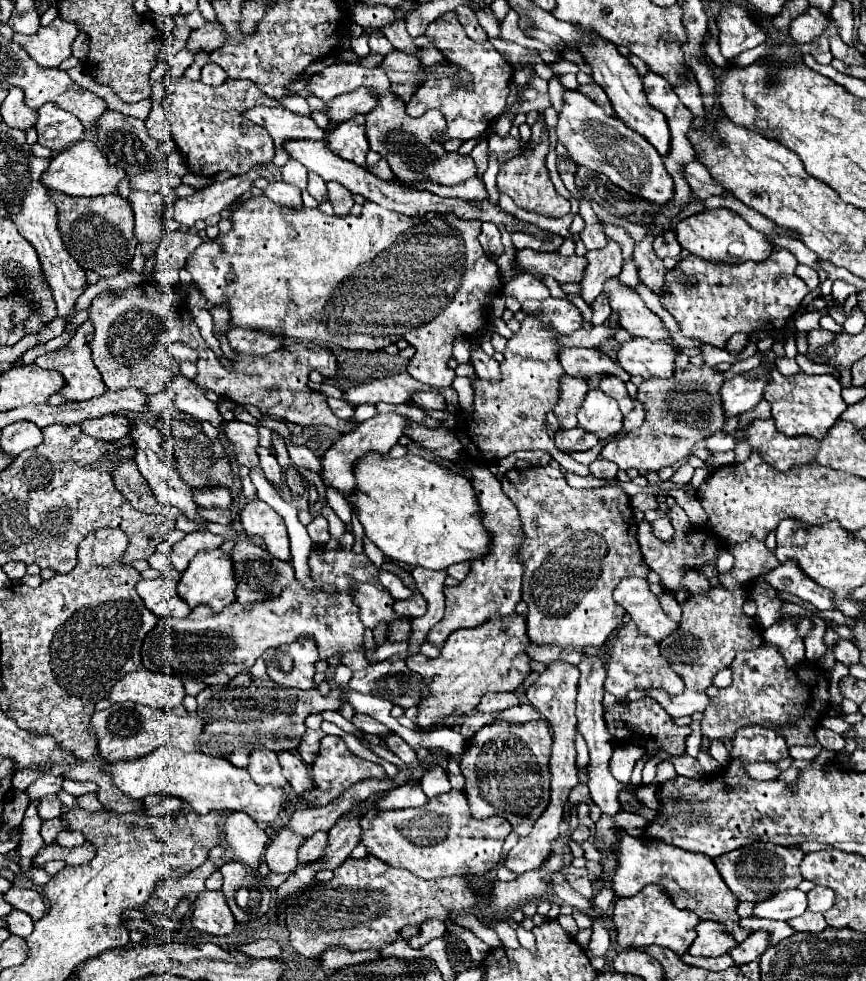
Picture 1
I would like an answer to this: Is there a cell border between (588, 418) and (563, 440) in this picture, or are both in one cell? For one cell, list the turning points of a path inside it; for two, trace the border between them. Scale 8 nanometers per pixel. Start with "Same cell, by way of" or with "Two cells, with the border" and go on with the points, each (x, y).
Two cells, with the border (578, 426), (581, 429), (584, 429), (585, 431), (590, 431), (591, 433), (594, 433), (600, 439), (600, 441)

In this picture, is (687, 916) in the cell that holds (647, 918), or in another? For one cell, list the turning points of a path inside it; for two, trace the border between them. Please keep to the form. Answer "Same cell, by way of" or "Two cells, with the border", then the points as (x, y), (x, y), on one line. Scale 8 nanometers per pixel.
Same cell, by way of (667, 920)

